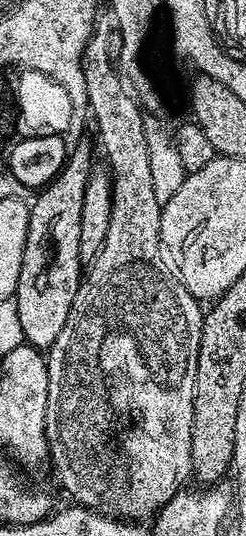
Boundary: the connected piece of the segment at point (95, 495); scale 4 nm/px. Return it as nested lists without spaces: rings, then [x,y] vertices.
[[[99,16],[93,22],[93,34],[83,48],[83,76],[87,84],[88,109],[91,111],[91,122],[97,125],[97,138],[105,149],[105,158],[113,180],[113,207],[111,220],[107,228],[107,240],[103,240],[103,248],[97,253],[87,273],[81,279],[81,287],[77,290],[75,300],[71,304],[71,312],[67,312],[67,324],[63,324],[63,332],[55,336],[55,344],[50,346],[45,359],[47,368],[47,406],[46,406],[46,444],[49,446],[48,461],[61,481],[61,486],[70,494],[72,501],[88,510],[110,518],[122,520],[152,519],[158,510],[162,510],[190,481],[193,472],[191,460],[191,416],[195,400],[195,372],[199,360],[199,340],[201,339],[201,320],[203,306],[198,299],[187,292],[181,279],[173,273],[161,249],[161,207],[162,203],[155,196],[155,187],[151,185],[151,156],[147,148],[145,135],[146,115],[139,105],[138,99],[131,93],[126,79],[119,73],[115,61],[107,53],[107,44],[115,31],[112,17]]]

